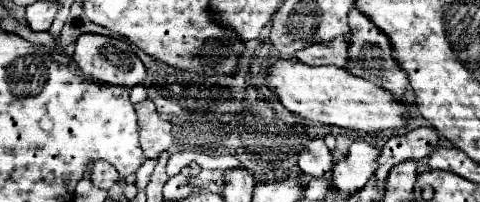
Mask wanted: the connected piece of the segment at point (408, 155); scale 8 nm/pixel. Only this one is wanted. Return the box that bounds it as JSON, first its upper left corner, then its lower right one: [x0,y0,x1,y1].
[374,125,440,181]

